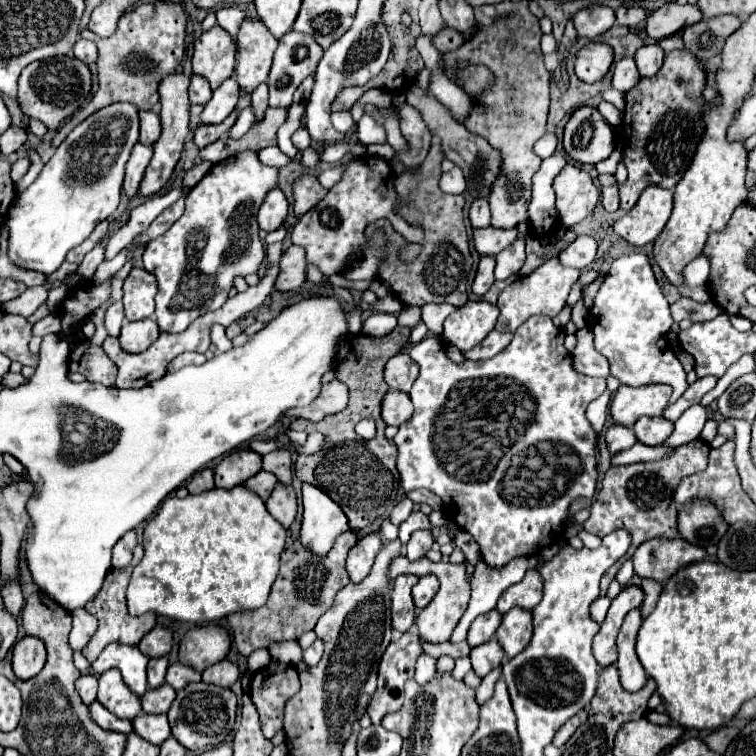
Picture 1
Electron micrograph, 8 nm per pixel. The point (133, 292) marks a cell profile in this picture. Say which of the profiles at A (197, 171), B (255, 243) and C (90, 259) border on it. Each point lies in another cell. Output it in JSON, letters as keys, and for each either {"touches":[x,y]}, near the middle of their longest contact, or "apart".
{"A":"apart","B":{"touches":[157,287]},"C":"apart"}

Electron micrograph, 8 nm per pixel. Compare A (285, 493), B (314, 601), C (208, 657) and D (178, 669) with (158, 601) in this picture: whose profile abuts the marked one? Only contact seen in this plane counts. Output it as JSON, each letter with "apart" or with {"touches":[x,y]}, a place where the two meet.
{"A":{"touches":[273,516]},"B":{"touches":[268,593]},"C":{"touches":[205,623]},"D":"apart"}

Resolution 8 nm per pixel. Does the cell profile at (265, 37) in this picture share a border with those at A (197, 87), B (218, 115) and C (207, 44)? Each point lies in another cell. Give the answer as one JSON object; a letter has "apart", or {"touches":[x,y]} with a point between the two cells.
{"A":"apart","B":{"touches":[237,82]},"C":{"touches":[235,59]}}

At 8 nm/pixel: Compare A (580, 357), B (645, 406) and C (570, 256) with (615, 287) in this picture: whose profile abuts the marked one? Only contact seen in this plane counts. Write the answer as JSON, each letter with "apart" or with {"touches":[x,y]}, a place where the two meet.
{"A":{"touches":[597,350]},"B":{"touches":[653,383]},"C":"apart"}

